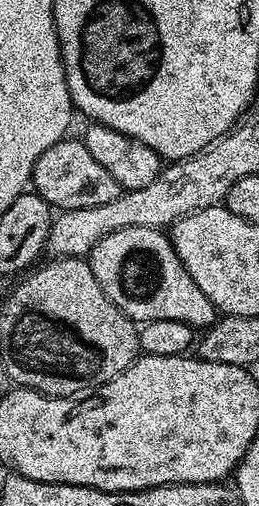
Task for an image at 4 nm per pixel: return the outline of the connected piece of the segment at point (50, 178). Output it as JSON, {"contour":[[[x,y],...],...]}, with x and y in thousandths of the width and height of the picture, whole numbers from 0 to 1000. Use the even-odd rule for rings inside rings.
{"contour":[[[263,269],[243,273],[205,292],[174,292],[158,308],[143,308],[143,324],[127,324],[116,366],[131,381],[162,387],[185,407],[216,417],[309,415],[313,411],[359,411],[390,403],[425,403],[452,395],[467,381],[467,370],[375,316],[359,316],[344,292],[301,271]]]}

